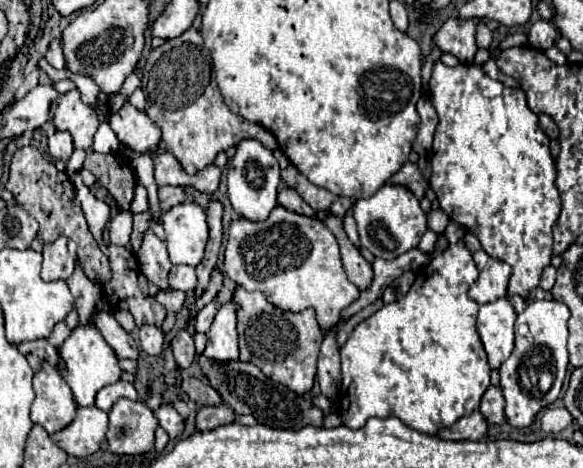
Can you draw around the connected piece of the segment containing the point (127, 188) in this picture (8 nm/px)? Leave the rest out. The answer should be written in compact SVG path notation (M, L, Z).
M88 150L84 168L90 170L96 180L114 196L118 206L130 210L130 202L134 196L136 178L130 168L130 162L120 154L100 154Z

